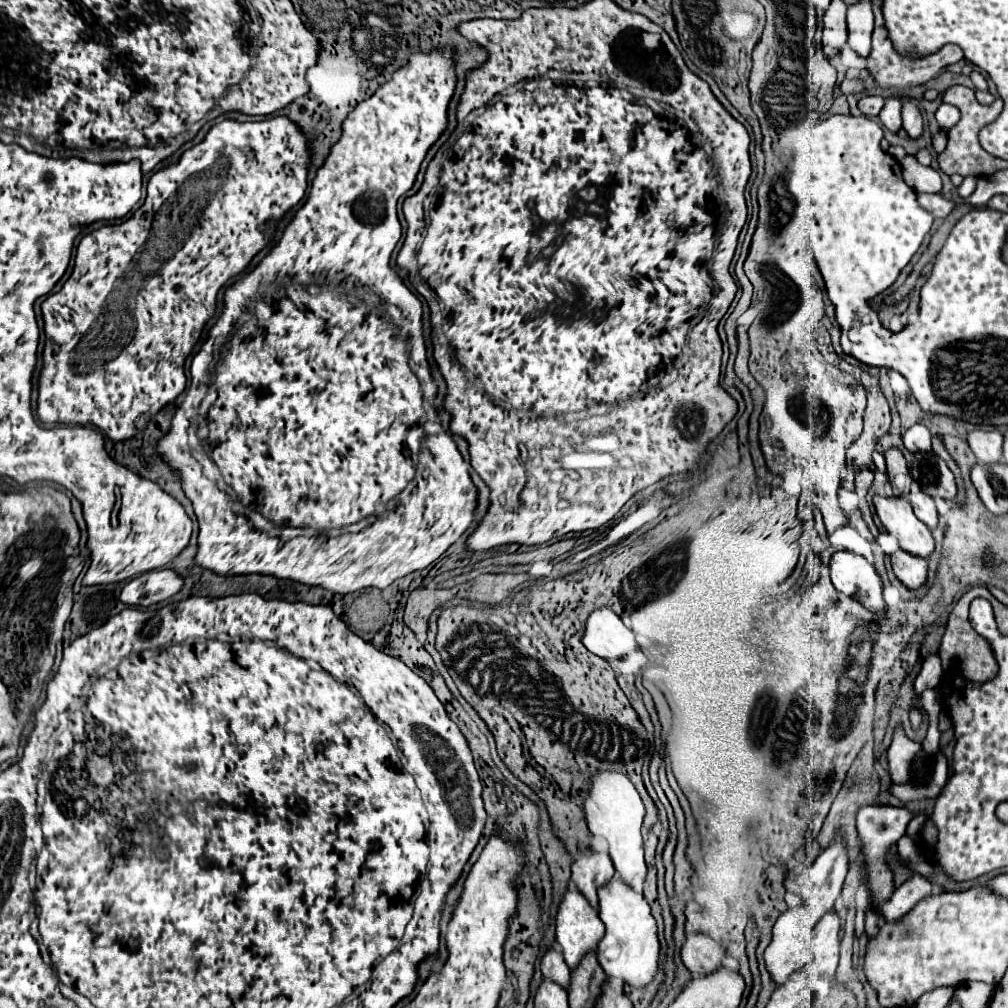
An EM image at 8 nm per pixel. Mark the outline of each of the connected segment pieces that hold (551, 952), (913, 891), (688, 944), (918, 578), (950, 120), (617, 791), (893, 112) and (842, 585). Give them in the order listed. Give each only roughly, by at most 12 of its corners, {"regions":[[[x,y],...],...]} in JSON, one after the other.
{"regions":[[[548,948],[540,960],[546,978],[568,988],[570,968],[558,948]],[[920,874],[880,906],[886,922],[900,922],[932,884]],[[688,934],[680,958],[692,974],[712,974],[726,950],[704,934]],[[904,550],[890,554],[896,578],[910,590],[926,584],[928,564]],[[942,103],[935,113],[946,132],[960,120],[954,106]],[[592,774],[586,824],[642,890],[644,802],[626,774]],[[888,98],[878,114],[890,132],[902,130],[900,100]],[[834,552],[838,592],[884,610],[882,578],[864,556]]]}

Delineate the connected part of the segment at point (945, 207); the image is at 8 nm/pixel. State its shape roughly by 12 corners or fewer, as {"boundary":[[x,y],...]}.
{"boundary":[[918,194],[920,204],[932,214],[946,218],[954,204],[942,194]]}

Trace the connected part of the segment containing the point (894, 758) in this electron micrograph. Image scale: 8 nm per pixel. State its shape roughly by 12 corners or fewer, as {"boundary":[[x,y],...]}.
{"boundary":[[902,730],[886,752],[894,782],[910,782],[910,762],[920,744]]}

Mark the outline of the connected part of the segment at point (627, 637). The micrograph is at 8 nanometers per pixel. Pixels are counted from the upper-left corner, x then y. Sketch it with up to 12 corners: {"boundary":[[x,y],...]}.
{"boundary":[[610,608],[588,616],[582,644],[606,660],[638,648]]}

